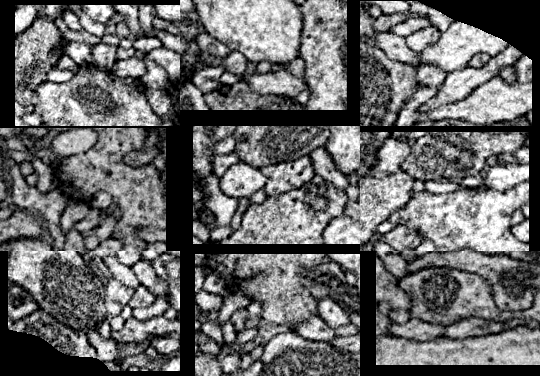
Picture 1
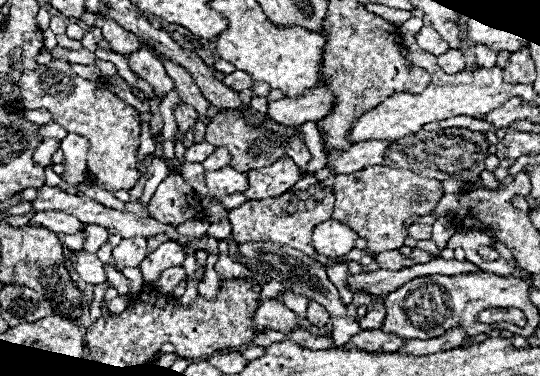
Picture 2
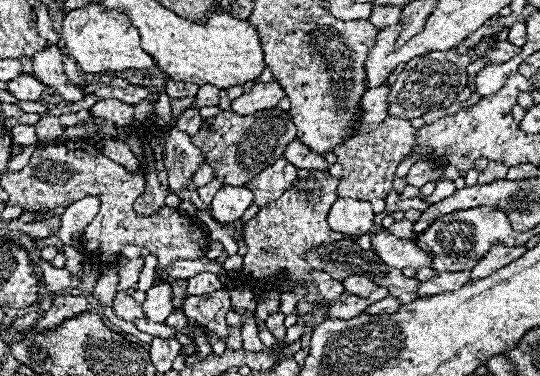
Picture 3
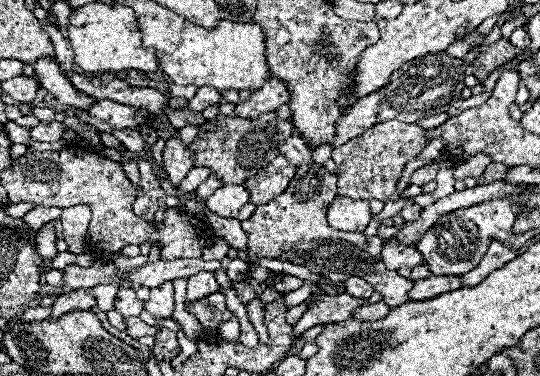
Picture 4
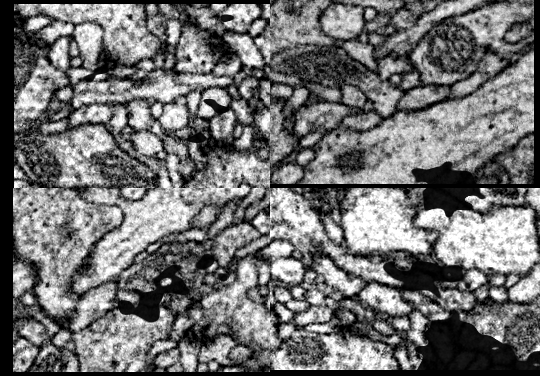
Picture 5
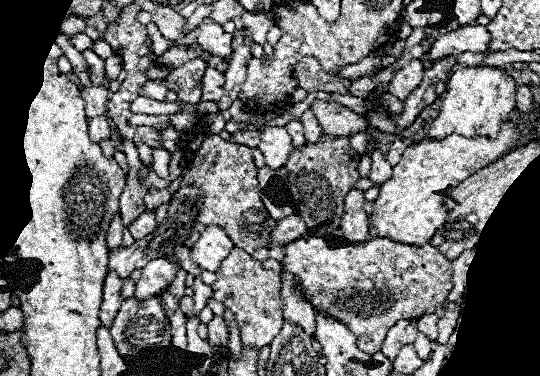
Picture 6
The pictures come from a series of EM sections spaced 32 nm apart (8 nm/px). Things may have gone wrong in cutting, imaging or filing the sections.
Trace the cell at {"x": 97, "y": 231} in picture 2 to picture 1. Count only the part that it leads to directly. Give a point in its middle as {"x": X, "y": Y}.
{"x": 75, "y": 250}

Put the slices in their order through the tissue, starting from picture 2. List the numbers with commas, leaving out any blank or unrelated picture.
2, 5, 4, 6, 3, 1

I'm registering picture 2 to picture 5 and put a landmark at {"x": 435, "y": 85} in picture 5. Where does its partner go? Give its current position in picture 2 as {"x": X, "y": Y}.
{"x": 397, "y": 333}

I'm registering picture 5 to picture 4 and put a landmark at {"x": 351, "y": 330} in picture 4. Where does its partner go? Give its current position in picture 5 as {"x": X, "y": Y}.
{"x": 345, "y": 138}

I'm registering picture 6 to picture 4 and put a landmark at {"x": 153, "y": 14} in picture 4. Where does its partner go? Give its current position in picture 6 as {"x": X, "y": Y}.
{"x": 477, "y": 157}

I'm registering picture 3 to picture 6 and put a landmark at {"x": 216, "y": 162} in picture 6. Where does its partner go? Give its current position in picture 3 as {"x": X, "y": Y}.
{"x": 270, "y": 248}

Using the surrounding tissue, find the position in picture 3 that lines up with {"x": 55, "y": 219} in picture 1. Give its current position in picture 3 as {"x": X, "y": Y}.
{"x": 94, "y": 290}

